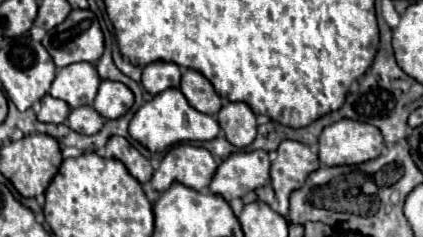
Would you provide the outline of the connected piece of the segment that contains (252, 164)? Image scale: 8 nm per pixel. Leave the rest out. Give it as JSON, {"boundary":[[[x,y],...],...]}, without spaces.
{"boundary":[[[265,150],[233,152],[219,162],[211,176],[209,190],[221,194],[227,202],[243,198],[249,190],[265,186],[269,182],[269,156]]]}

